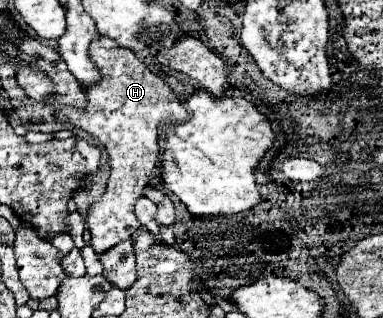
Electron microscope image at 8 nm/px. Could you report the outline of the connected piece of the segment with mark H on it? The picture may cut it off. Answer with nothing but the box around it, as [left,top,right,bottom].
[58,37,186,255]

